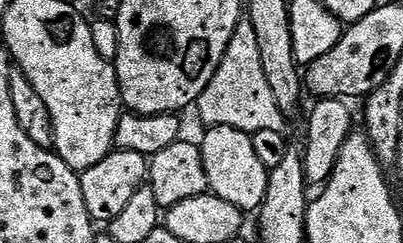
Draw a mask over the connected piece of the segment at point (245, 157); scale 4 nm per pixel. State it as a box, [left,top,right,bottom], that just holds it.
[198,126,269,212]

